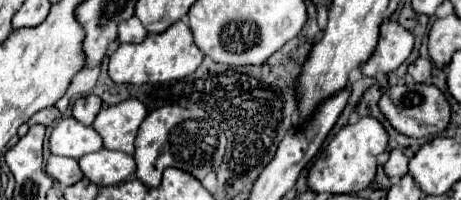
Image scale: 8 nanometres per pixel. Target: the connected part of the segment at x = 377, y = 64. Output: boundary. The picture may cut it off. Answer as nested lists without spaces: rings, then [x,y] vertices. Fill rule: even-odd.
[[[386,20],[380,26],[380,38],[374,54],[360,66],[364,76],[382,76],[396,70],[412,52],[414,36],[398,22]]]

